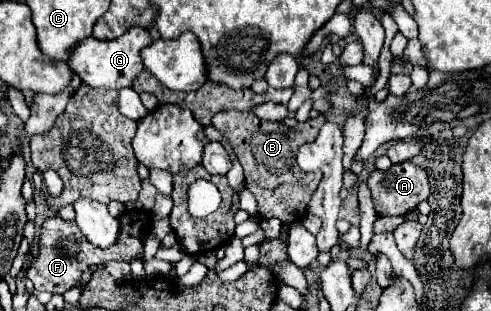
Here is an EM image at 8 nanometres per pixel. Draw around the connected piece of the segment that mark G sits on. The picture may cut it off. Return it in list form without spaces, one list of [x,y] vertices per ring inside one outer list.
[[[130,28],[116,40],[98,40],[98,38],[84,38],[76,44],[70,52],[70,66],[76,74],[92,88],[108,88],[108,90],[122,90],[132,86],[138,74],[144,70],[140,62],[140,50],[150,44],[152,38],[144,28]]]

